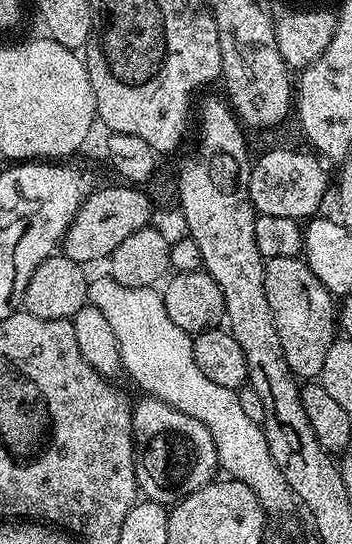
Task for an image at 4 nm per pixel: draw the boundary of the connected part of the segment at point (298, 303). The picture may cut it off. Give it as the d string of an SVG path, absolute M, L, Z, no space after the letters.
M301 256L272 257L265 262L265 266L264 295L268 295L268 307L272 307L272 319L276 323L276 335L280 335L280 347L284 347L284 359L288 359L288 367L295 377L299 379L321 378L328 347L332 347L336 339L335 298L324 287L324 283L320 283L320 279L312 275L312 271L306 266Z

